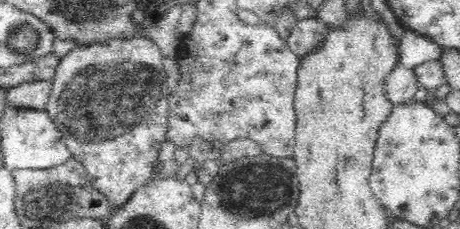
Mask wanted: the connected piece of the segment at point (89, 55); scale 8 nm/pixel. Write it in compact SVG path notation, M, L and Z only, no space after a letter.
M140 36L130 40L110 40L108 43L75 47L59 59L55 66L46 111L62 133L62 142L70 149L74 160L81 162L92 181L111 204L122 207L159 170L158 156L170 128L169 96L162 63L163 52L153 40Z

